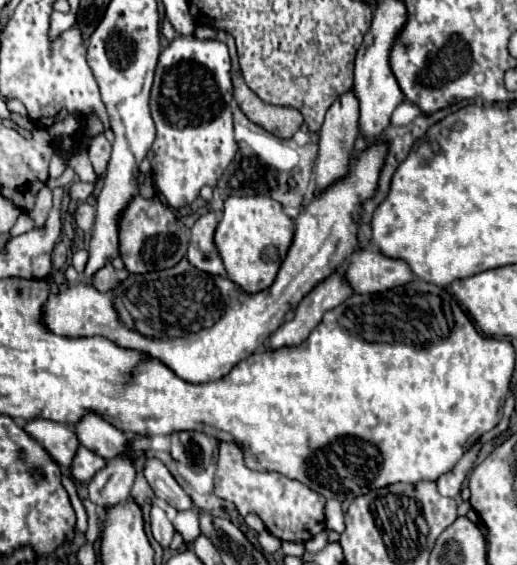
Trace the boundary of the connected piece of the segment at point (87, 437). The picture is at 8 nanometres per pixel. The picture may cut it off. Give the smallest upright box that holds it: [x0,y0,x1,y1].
[73,414,127,460]

